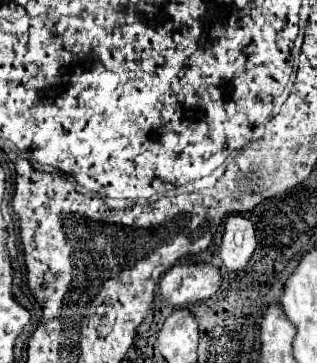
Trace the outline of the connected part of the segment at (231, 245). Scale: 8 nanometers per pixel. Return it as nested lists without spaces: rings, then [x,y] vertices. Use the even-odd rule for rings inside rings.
[[[230,215],[224,223],[220,257],[230,271],[244,269],[256,249],[256,231],[252,221],[242,215]]]

